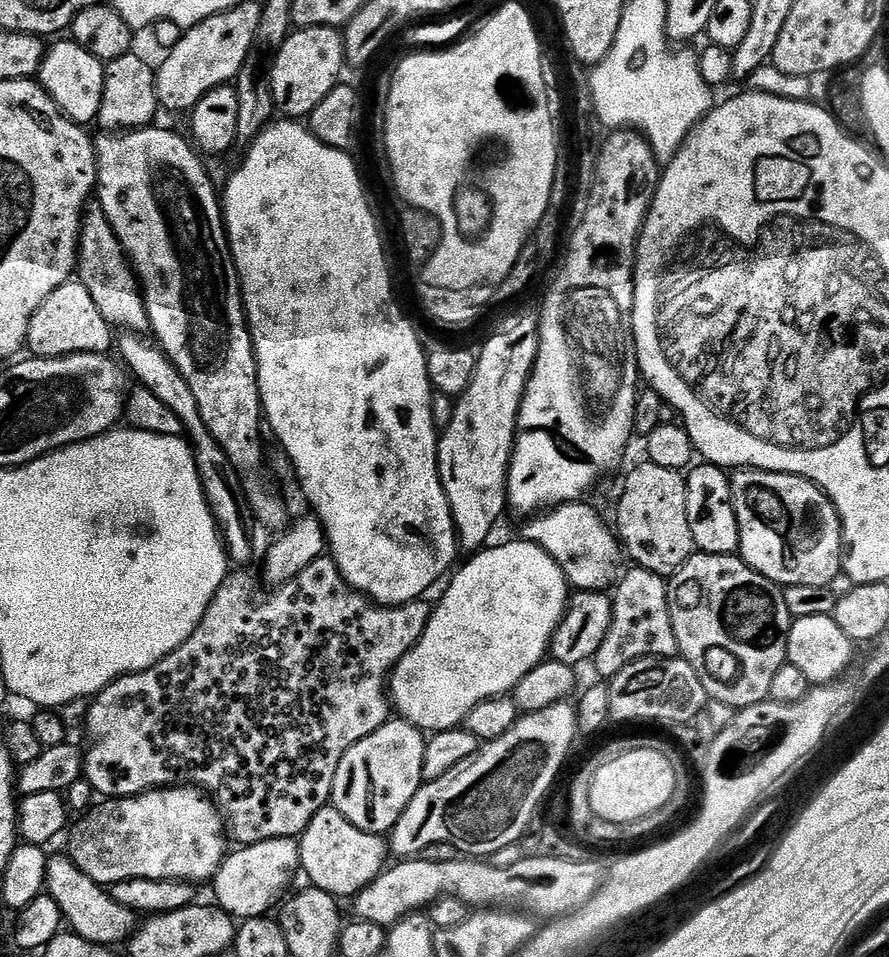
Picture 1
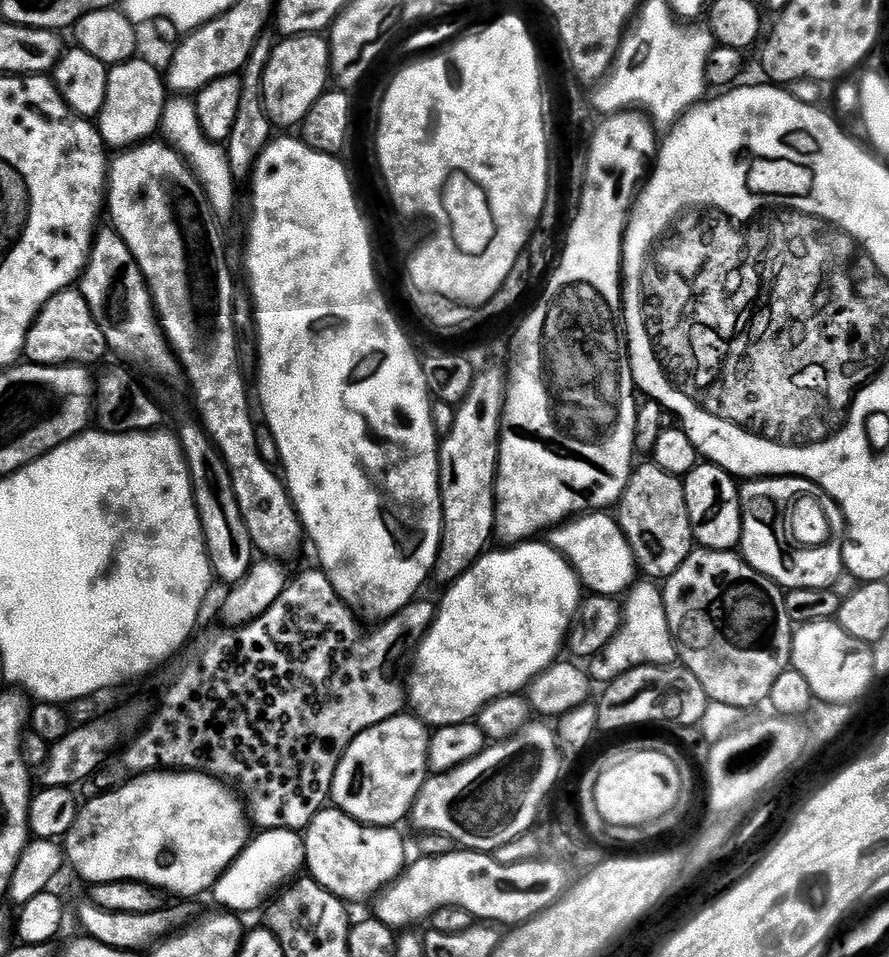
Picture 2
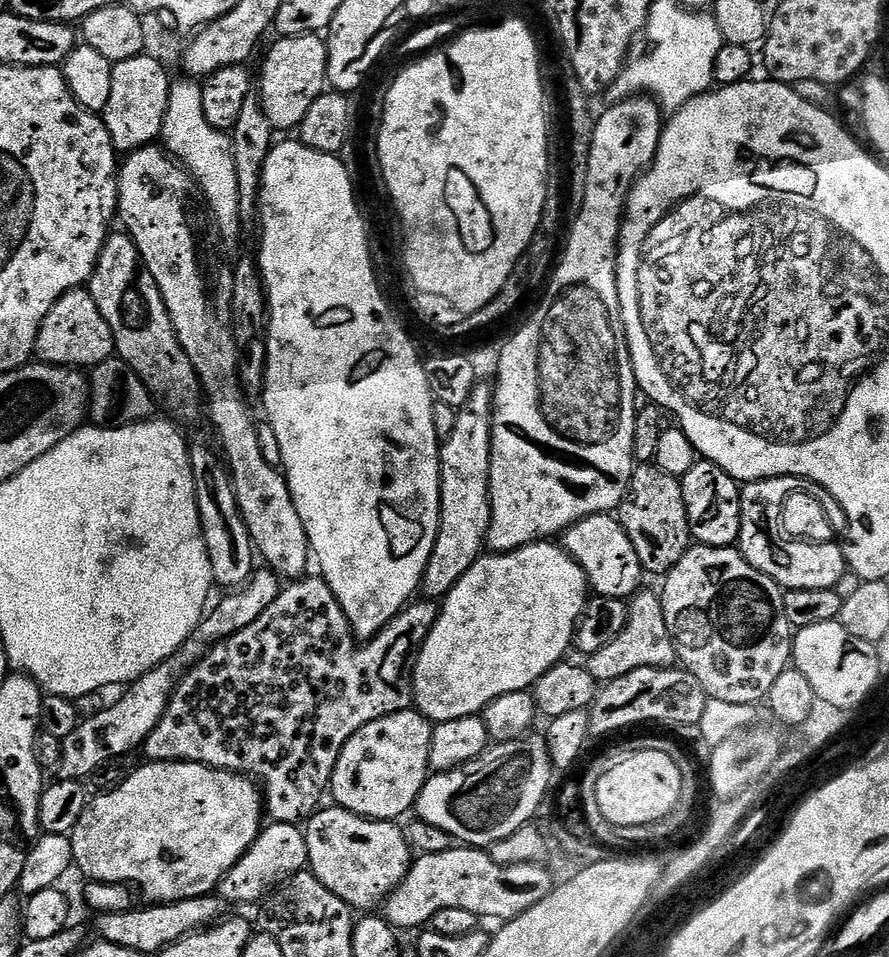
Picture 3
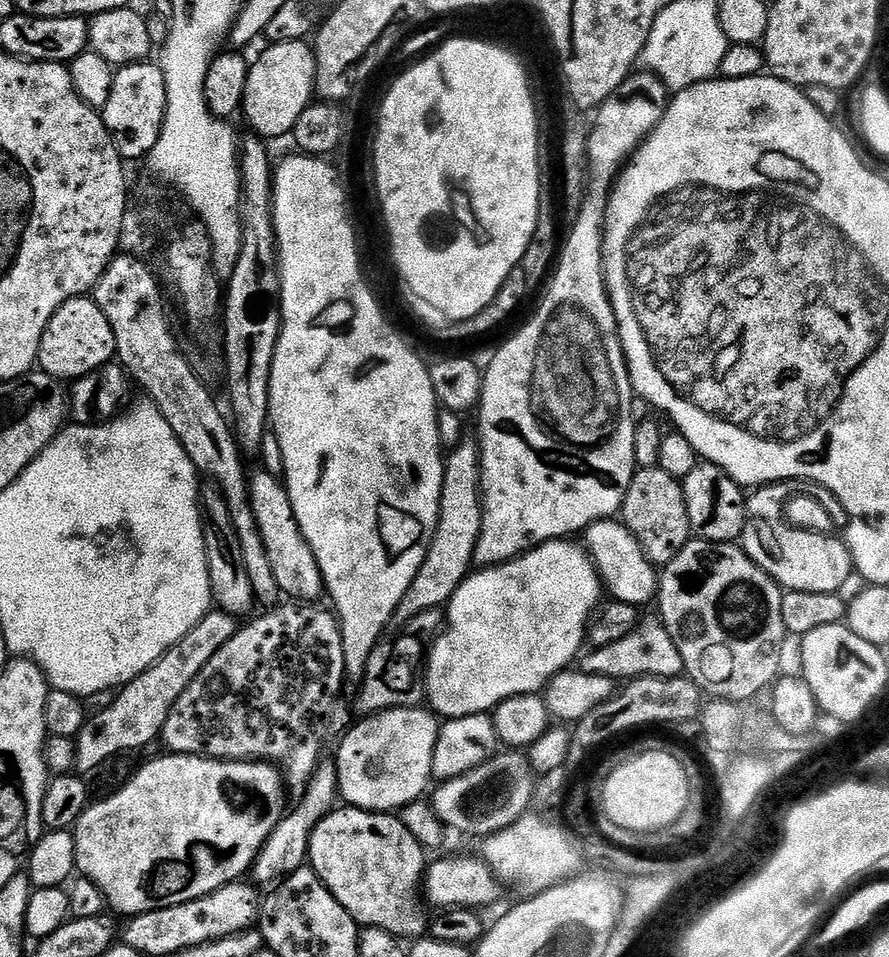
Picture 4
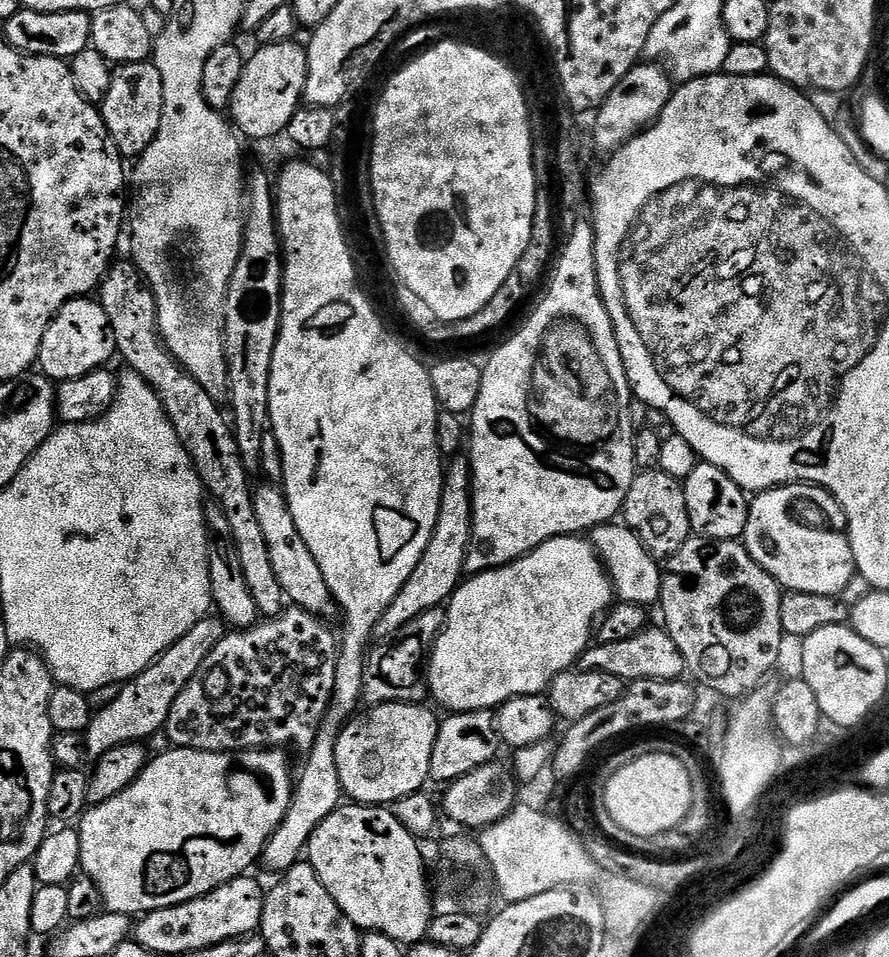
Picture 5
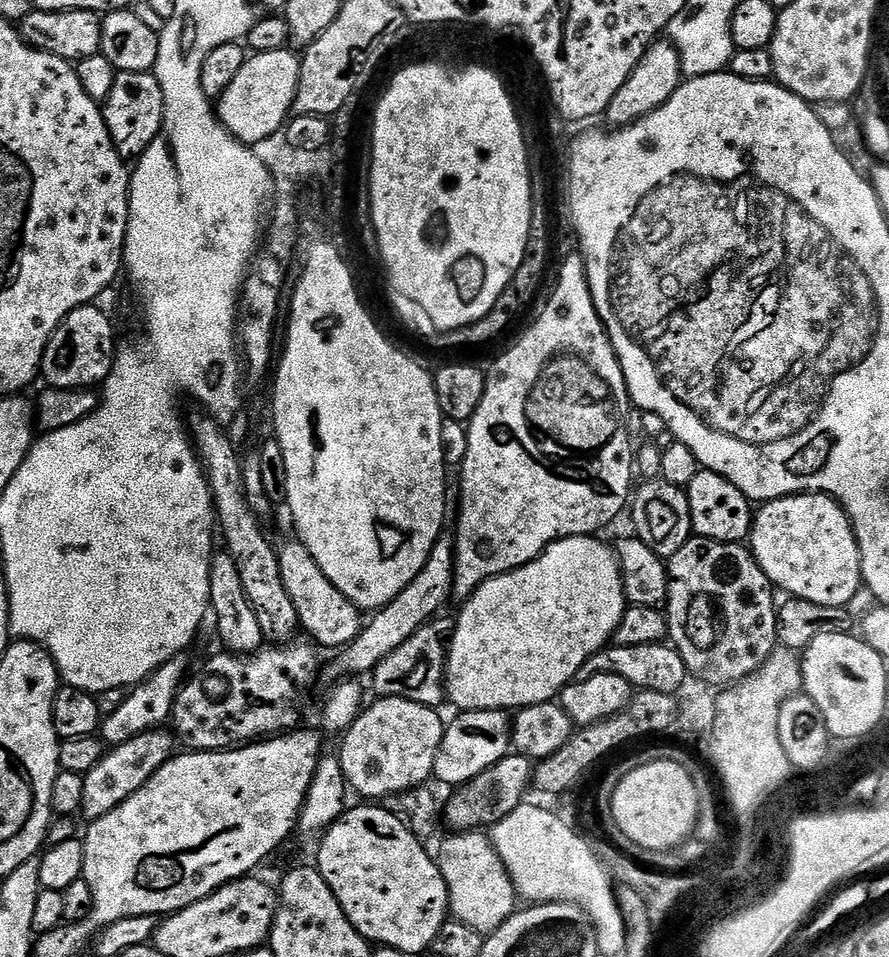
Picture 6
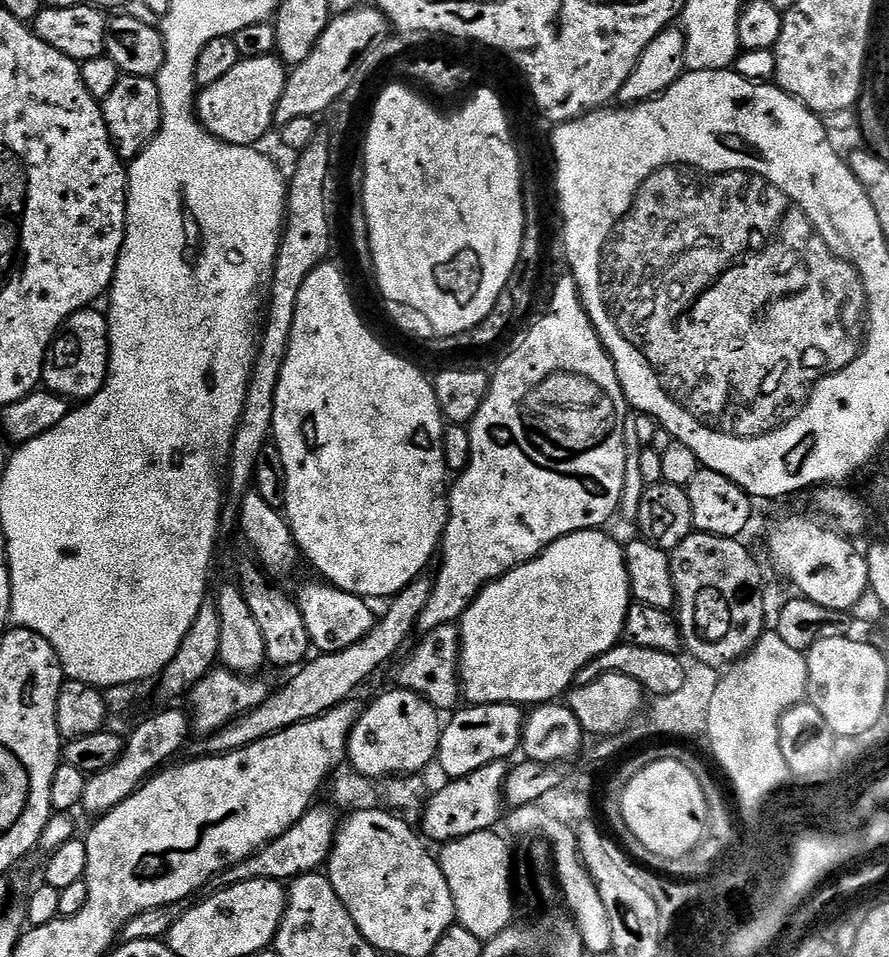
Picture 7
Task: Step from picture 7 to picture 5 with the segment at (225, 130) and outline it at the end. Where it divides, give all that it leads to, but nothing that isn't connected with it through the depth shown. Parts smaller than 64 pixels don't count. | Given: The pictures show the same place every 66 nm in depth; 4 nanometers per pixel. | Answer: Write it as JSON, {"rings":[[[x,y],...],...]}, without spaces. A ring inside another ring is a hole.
{"rings":[[[303,43],[265,44],[257,49],[253,56],[247,57],[242,82],[238,82],[230,109],[235,127],[241,133],[244,131],[252,142],[287,133],[290,118],[302,107],[308,78],[308,54]]]}

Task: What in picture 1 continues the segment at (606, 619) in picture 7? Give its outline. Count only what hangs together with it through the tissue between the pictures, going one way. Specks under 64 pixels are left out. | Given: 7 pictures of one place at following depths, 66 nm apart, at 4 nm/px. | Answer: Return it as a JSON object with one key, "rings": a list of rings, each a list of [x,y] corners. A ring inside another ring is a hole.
{"rings":[[[517,538],[513,544],[500,544],[497,548],[493,546],[485,547],[483,550],[475,553],[471,557],[472,560],[460,573],[457,571],[451,577],[452,585],[444,592],[444,597],[432,609],[432,617],[428,620],[426,630],[422,634],[422,638],[408,651],[404,657],[392,669],[390,677],[390,704],[393,709],[396,708],[401,717],[407,720],[409,724],[413,724],[415,728],[419,728],[428,734],[437,732],[445,732],[451,728],[458,728],[463,725],[464,720],[470,714],[470,710],[474,710],[474,706],[478,706],[478,702],[489,700],[495,696],[509,695],[516,687],[518,682],[530,672],[538,667],[539,664],[549,655],[550,645],[552,643],[552,635],[554,630],[560,625],[560,619],[564,617],[564,612],[568,609],[568,601],[570,599],[570,585],[568,579],[562,574],[562,570],[554,562],[554,558],[550,558],[550,554],[546,554],[546,550],[542,550],[536,544],[530,543],[529,540]]]}

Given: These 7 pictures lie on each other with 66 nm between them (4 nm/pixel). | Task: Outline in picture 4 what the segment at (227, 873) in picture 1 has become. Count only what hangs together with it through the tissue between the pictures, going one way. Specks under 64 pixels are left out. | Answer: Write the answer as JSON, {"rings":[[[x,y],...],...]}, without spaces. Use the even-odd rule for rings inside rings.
{"rings":[[[322,762],[316,768],[316,773],[313,774],[308,783],[308,788],[304,791],[304,795],[299,797],[296,802],[296,809],[293,812],[291,809],[281,819],[280,824],[270,834],[270,838],[264,843],[262,850],[256,856],[250,869],[250,876],[253,876],[251,879],[257,885],[275,885],[283,880],[284,877],[290,875],[291,872],[296,872],[300,868],[305,867],[308,858],[308,843],[312,837],[312,831],[318,826],[318,822],[322,822],[322,818],[326,818],[330,813],[336,811],[339,796],[340,787],[338,786],[336,765],[332,762]]]}

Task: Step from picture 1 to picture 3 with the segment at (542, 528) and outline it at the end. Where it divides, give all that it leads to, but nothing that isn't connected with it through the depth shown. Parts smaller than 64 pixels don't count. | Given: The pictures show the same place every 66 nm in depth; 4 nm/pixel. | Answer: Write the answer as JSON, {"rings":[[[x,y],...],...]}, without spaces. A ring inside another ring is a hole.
{"rings":[[[615,515],[587,516],[585,520],[580,520],[563,533],[562,547],[584,571],[588,587],[595,595],[627,601],[641,591],[640,579],[645,579],[646,573],[634,550],[634,542],[630,542]]]}

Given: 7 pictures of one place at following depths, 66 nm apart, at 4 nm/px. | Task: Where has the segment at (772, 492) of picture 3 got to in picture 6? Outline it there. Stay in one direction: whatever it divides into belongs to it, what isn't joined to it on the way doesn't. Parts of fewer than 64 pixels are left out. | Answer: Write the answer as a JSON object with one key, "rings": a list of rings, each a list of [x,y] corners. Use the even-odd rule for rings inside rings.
{"rings":[[[797,492],[794,496],[783,496],[777,500],[769,500],[761,503],[755,509],[752,518],[752,530],[750,533],[750,551],[752,557],[758,562],[758,566],[766,574],[766,578],[777,589],[780,588],[789,597],[805,600],[806,602],[818,602],[818,606],[834,606],[835,608],[847,609],[848,603],[855,598],[859,592],[862,592],[862,585],[864,583],[864,575],[862,574],[862,558],[860,557],[860,547],[856,541],[856,535],[852,529],[852,522],[848,519],[847,512],[840,506],[840,501],[834,499],[833,496],[826,492]]]}

